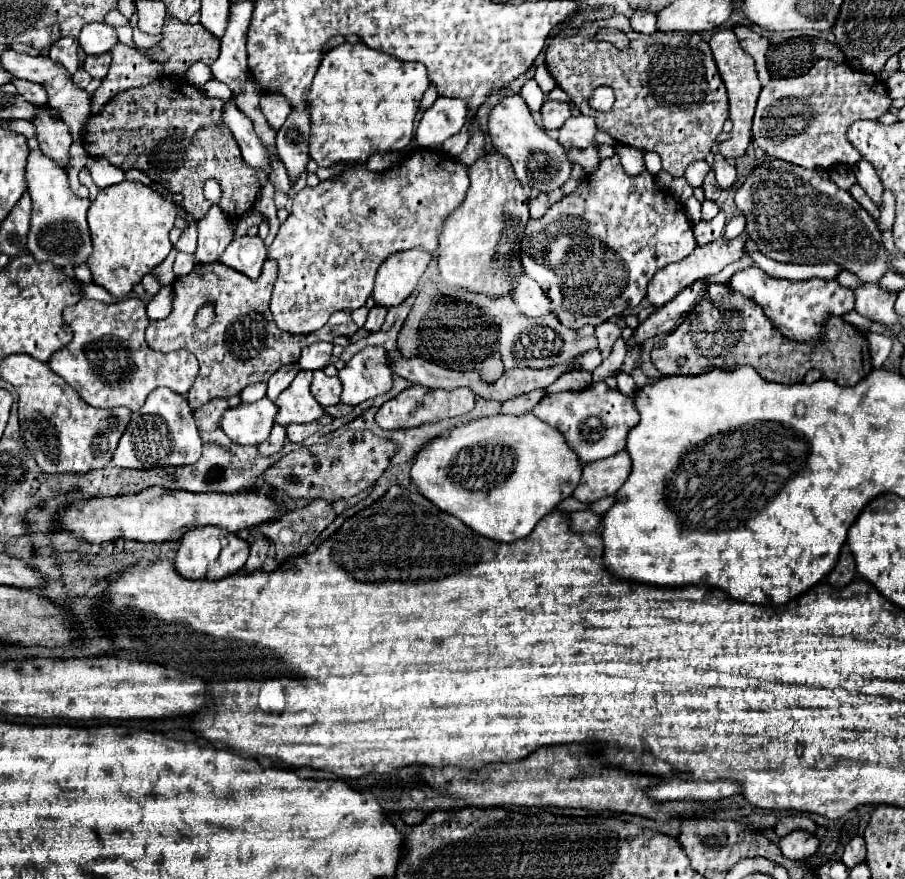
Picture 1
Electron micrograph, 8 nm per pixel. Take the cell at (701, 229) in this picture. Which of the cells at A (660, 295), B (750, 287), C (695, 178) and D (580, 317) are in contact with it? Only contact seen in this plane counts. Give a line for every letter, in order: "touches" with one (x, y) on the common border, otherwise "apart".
A: touches (710, 241)
B: apart
C: apart
D: touches (694, 236)

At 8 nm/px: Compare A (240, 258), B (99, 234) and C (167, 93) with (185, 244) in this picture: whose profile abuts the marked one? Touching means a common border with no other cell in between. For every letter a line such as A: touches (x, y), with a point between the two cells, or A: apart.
A: apart
B: touches (176, 209)
C: touches (188, 212)

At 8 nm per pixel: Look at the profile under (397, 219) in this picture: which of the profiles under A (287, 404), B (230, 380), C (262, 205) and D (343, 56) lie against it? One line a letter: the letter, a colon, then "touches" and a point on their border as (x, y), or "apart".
A: apart
B: touches (272, 314)
C: touches (275, 235)
D: touches (355, 165)

